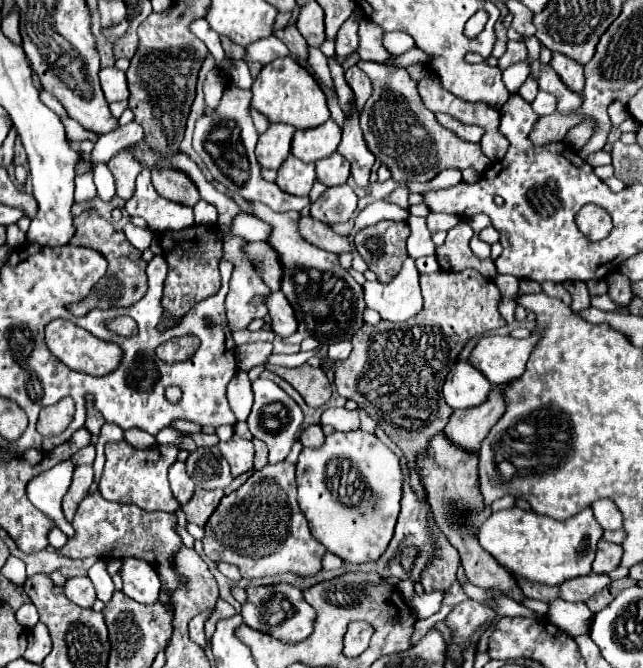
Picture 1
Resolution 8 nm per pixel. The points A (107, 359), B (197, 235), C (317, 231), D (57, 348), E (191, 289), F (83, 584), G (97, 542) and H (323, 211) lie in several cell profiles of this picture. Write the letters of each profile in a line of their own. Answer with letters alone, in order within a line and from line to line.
A D
B E
C
F
G
H

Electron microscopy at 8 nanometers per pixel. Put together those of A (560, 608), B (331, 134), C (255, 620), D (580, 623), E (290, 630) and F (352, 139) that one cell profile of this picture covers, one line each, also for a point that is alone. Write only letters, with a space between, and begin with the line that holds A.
A D
B
C E
F

